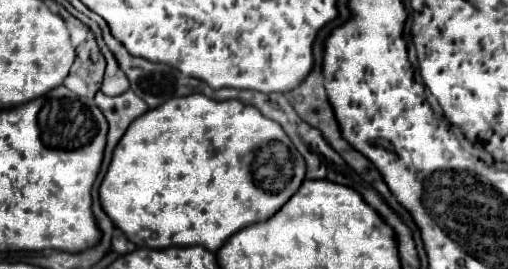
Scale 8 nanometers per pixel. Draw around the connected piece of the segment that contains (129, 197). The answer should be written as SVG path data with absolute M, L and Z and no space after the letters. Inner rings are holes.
M193 93L187 97L173 97L169 101L165 101L165 105L159 105L157 109L147 111L145 115L141 115L141 119L133 121L133 127L129 127L129 131L121 137L121 143L117 145L117 151L113 151L113 159L109 165L109 171L101 183L99 189L99 197L101 197L101 205L105 209L105 213L113 219L113 223L137 245L145 245L149 249L167 249L167 247L189 247L189 245L201 245L209 251L219 251L223 247L223 243L235 235L237 231L241 231L247 225L253 223L261 223L265 219L269 219L271 215L275 215L291 197L293 193L301 187L305 179L305 159L301 157L301 153L297 151L297 147L293 145L293 141L289 139L289 135L283 131L283 127L261 115L261 111L253 105L245 105L241 101L213 101L205 95Z

